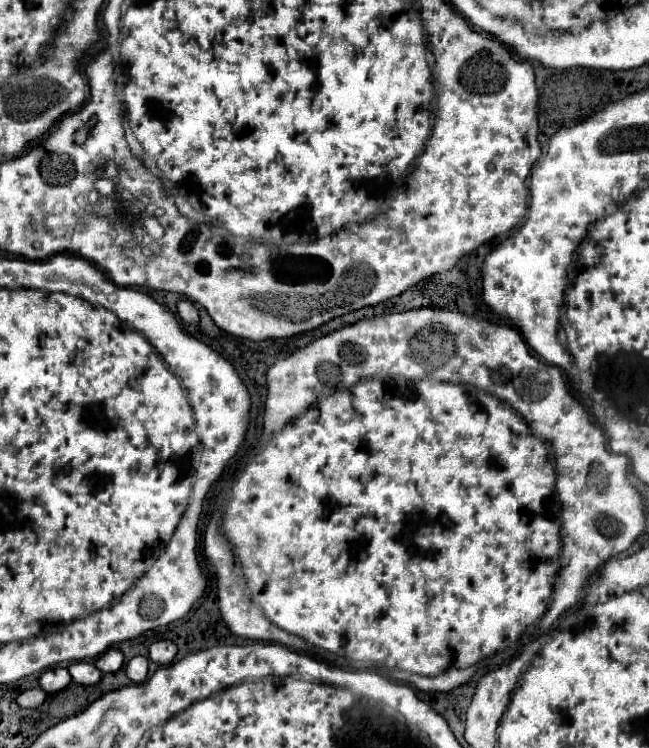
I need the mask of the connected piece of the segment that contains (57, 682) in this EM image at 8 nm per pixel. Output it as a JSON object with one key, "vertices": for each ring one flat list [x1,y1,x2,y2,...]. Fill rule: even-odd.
{"vertices":[[56,666,56,668,50,668,46,670,42,676,40,676,40,688,46,692,46,694,54,694,54,692,60,692,64,690,68,684,70,684,70,674,66,668,62,666]]}

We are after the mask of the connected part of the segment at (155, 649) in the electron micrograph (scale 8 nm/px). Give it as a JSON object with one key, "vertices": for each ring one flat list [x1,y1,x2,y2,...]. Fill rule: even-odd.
{"vertices":[[160,640,150,646,150,660,160,666,172,664,174,656,176,656,176,644,170,640]]}

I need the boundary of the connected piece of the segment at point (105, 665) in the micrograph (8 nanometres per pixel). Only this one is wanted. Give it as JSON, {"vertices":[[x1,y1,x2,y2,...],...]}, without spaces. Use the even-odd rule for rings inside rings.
{"vertices":[[110,648,110,650,106,650,94,664,96,664,96,668,100,668,102,672,118,672,118,670,122,668,122,664,124,664,124,656,122,656,120,650]]}

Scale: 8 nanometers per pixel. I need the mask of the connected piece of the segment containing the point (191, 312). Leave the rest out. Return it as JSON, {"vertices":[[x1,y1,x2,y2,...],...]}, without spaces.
{"vertices":[[180,300,178,302,178,316,182,318,184,324,198,324,198,308,190,300]]}

